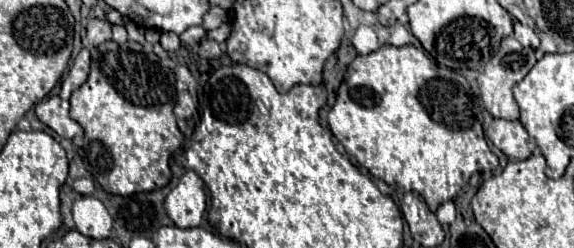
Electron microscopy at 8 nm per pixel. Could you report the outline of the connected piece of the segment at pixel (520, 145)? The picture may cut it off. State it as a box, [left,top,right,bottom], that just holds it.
[487,119,533,159]

